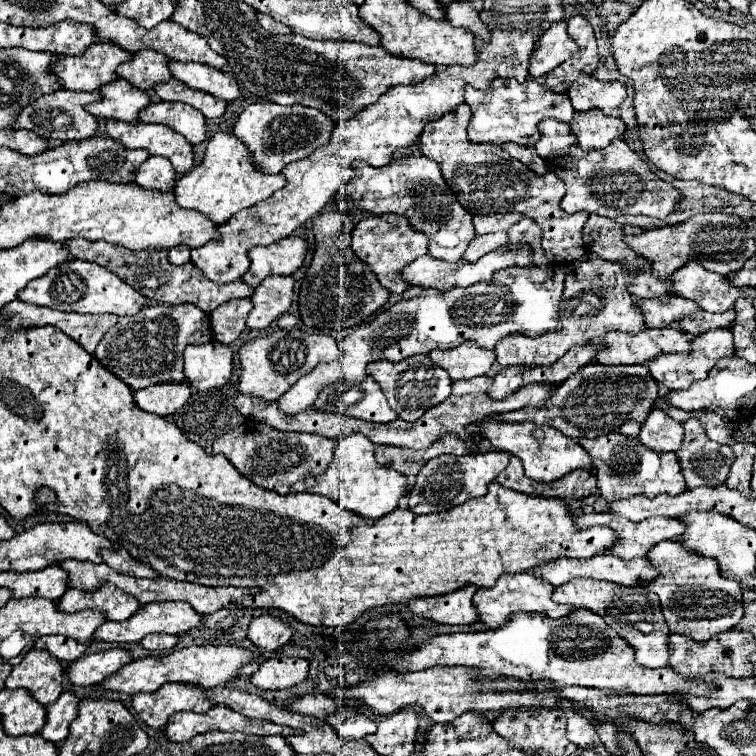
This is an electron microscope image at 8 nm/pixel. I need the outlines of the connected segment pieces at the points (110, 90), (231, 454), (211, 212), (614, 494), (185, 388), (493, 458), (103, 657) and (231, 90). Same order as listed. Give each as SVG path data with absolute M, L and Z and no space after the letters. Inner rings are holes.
M123 78L101 88L103 100L89 104L87 110L97 118L115 118L121 122L139 122L139 112L151 104L151 98Z
M247 422L217 438L213 442L213 454L225 454L229 462L253 484L277 494L289 494L293 482L309 474L321 474L321 470L329 466L329 458L333 458L333 446L337 446L337 440L329 440L321 434L281 432L265 424Z
M219 130L209 138L201 164L175 184L175 198L179 206L199 210L213 218L213 222L225 224L233 214L269 198L273 192L281 190L281 186L285 186L283 174L261 172L253 164L253 154L249 148L245 148L245 144L233 132Z
M617 432L605 434L595 440L579 438L579 444L589 450L593 456L593 466L597 470L597 486L599 494L605 502L617 502L627 500L631 496L647 496L655 498L657 494L681 494L687 490L683 470L679 466L675 452L655 452L641 444L635 444L635 438L621 436Z
M159 382L135 392L135 402L141 410L169 416L179 410L191 396L191 386L187 382Z
M489 450L489 452L465 454L465 456L443 454L431 458L417 474L415 486L409 492L409 510L415 514L433 514L459 506L471 498L483 496L487 492L487 486L497 478L497 474L505 470L507 462L509 462L509 454L501 450Z
M109 648L109 650L101 650L101 652L79 658L71 666L67 666L67 674L73 684L81 684L81 686L99 684L107 676L117 672L121 666L129 664L131 660L133 660L133 656L129 650Z
M171 62L169 70L171 70L173 78L185 82L189 88L197 88L197 90L203 90L203 92L211 94L213 98L233 102L241 94L239 84L231 74L221 72L221 70L213 70L205 64Z

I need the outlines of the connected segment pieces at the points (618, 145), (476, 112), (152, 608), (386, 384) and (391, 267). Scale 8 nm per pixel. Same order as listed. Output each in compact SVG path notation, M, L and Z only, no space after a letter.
M615 138L603 150L581 150L572 145L569 154L561 158L547 160L547 170L557 164L563 170L552 170L559 178L565 180L567 192L561 202L561 208L569 214L573 212L595 212L599 216L617 218L621 214L645 214L651 218L667 218L675 212L677 204L681 202L681 192L673 188L669 182L657 178L655 172L641 160L641 156L621 138Z
M495 78L487 90L477 90L473 86L465 86L465 102L473 110L473 118L469 122L467 134L473 142L515 142L521 146L533 146L539 138L539 122L545 118L555 118L559 122L571 122L575 110L569 102L567 94L557 94L537 80L525 80L519 84L513 78Z
M153 602L149 606L143 606L137 614L123 622L113 622L107 620L97 628L95 640L103 642L139 642L151 632L165 632L165 634L185 634L193 628L197 628L203 622L203 616L197 614L187 602Z
M417 354L413 358L401 360L397 364L387 362L387 360L377 360L367 366L367 372L375 378L375 382L381 384L389 406L399 414L399 418L407 422L415 422L419 416L423 416L431 406L443 402L451 394L451 384L453 380L445 370L441 370L435 362L431 362L429 356Z
M395 214L369 216L355 226L351 248L363 262L367 262L373 268L379 282L391 294L403 294L409 288L409 284L401 278L401 270L415 258L427 254L427 236L421 230L415 230L409 218L405 216L395 216Z

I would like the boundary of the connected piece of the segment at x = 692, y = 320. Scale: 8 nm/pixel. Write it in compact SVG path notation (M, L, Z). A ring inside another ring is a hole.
M727 310L723 314L711 314L711 312L697 312L689 318L683 318L677 322L677 326L693 336L699 336L699 334L705 334L709 330L715 330L715 328L729 328L733 324L733 318L735 318L735 310Z

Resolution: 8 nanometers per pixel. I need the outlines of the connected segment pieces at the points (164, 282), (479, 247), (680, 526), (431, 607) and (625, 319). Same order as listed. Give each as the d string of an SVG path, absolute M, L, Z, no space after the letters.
M81 238L69 240L67 246L71 250L71 258L81 258L81 260L89 260L89 262L97 262L97 264L105 266L107 270L115 272L121 280L125 280L129 286L133 286L137 292L141 292L143 296L163 302L163 304L191 302L209 314L221 302L227 302L231 298L249 298L253 292L253 288L245 286L245 282L241 282L241 280L229 282L229 284L209 282L201 274L201 270L197 270L197 266L193 266L191 262L187 262L185 266L173 266L173 264L169 264L165 250L161 250L161 254L153 254L153 250L133 252L133 250L125 250L119 244L89 242L89 240L81 240Z
M499 230L499 232L491 232L491 234L477 234L471 242L469 248L463 254L463 260L467 262L477 262L477 258L481 258L483 254L487 254L489 250L495 250L497 246L507 244L507 232Z
M583 514L575 518L579 528L589 526L609 526L621 534L621 542L611 550L613 554L631 560L631 558L645 558L649 550L661 540L675 540L685 534L687 526L679 518L647 518L643 522L631 522L617 514Z
M473 584L453 590L441 596L421 596L409 600L409 608L415 614L431 618L439 624L473 624L479 620L477 608L473 604L473 594L477 588Z
M587 252L585 258L579 258L567 264L565 294L561 300L561 320L563 328L553 334L541 334L529 338L523 334L509 334L495 344L497 362L501 366L549 366L561 358L575 344L585 344L589 340L605 336L609 330L625 330L637 334L645 328L643 310L629 292L629 284L637 278L639 272L627 270L621 262L609 262L595 252Z

